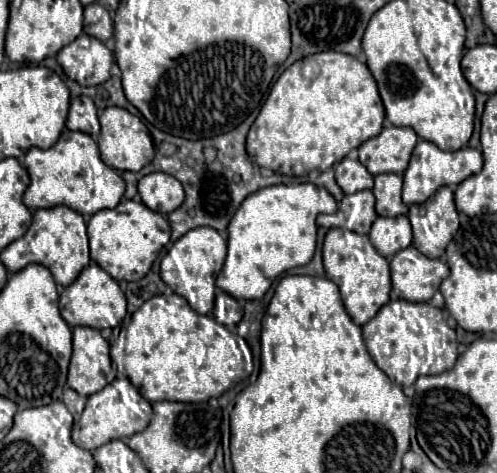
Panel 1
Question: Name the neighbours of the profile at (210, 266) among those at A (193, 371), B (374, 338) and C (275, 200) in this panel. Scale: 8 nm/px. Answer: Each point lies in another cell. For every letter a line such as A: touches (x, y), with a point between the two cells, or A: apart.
A: touches (189, 304)
B: apart
C: touches (222, 263)

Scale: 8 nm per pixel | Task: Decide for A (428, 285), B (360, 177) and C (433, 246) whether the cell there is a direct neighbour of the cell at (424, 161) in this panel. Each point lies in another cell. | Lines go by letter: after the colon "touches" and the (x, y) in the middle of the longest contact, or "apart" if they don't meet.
A: apart
B: apart
C: touches (432, 195)

